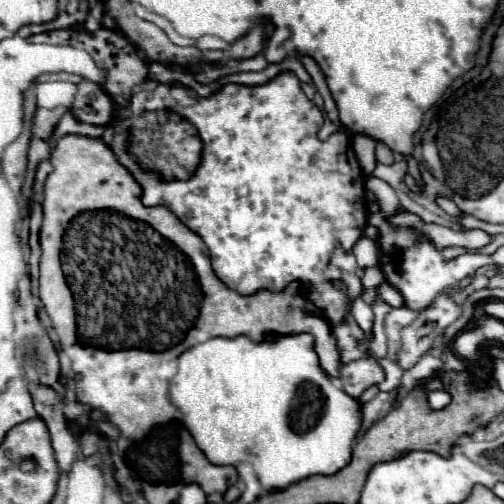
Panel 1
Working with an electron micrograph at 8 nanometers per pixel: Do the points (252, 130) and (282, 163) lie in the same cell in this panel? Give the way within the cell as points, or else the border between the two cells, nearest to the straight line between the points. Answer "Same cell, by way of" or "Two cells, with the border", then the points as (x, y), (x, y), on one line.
Same cell, by way of (263, 154)

